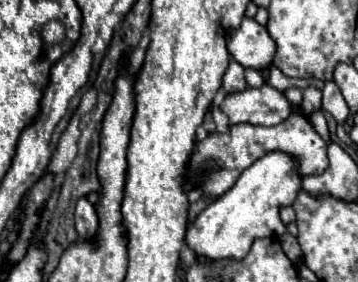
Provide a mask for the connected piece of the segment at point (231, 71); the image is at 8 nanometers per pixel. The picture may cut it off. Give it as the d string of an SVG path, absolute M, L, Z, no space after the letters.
M234 59L230 61L230 67L222 79L222 87L226 89L226 93L240 93L244 91L248 85L246 85L246 79L244 79L244 67L238 65Z

